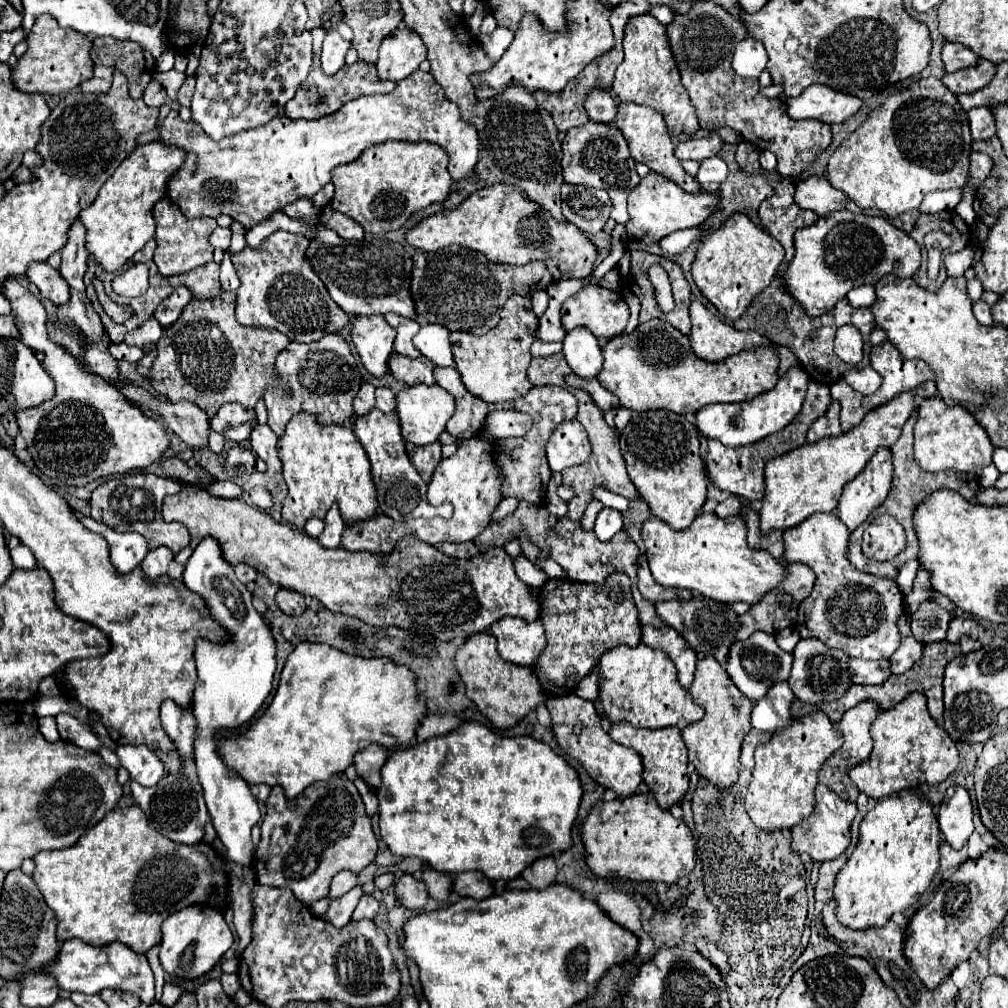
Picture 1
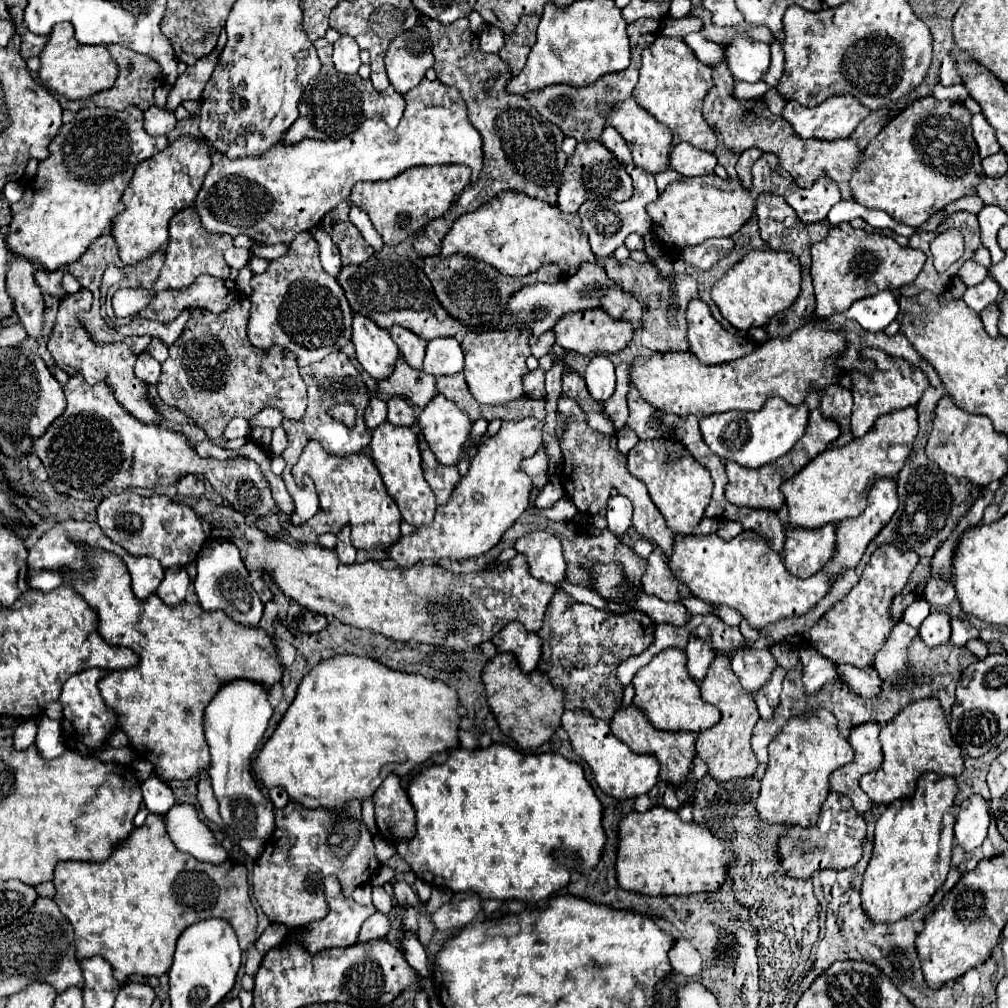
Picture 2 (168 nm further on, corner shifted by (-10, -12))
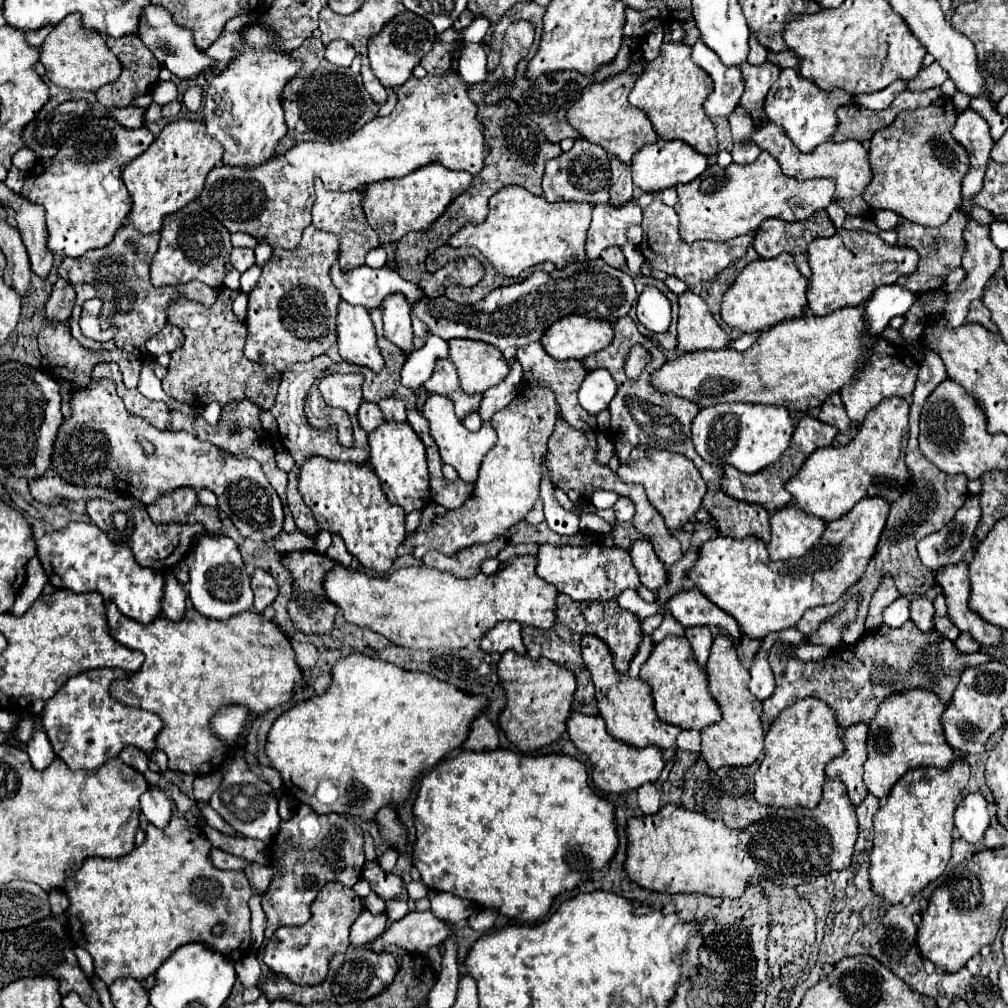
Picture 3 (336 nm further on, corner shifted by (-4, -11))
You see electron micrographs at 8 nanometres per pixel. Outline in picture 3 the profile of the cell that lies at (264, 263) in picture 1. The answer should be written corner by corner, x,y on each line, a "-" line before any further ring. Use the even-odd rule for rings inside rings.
316,227
304,229
302,241
292,251
276,251
262,267
260,281
250,291
244,355
270,363
280,373
294,363
308,363
336,343
336,317
340,295
328,279
328,267
338,259
338,239

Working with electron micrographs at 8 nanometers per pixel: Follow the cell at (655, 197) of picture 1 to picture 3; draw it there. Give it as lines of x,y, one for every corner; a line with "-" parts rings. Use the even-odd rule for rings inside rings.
762,151
760,157
750,165
730,163
726,169
710,165
704,175
698,175
690,183
676,185
674,189
678,193
678,203
674,209
680,217
682,241
728,241
756,231
760,223
770,217
800,221
808,219
818,209
826,209
832,203
834,179
788,179
776,159
768,151

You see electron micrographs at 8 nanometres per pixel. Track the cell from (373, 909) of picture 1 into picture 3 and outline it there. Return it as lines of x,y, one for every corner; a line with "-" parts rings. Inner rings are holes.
362,911
362,915
354,921
352,929
350,929
350,943
354,947
364,947
368,943
372,943
378,935
382,935
386,931
388,925
388,915
372,915
370,911

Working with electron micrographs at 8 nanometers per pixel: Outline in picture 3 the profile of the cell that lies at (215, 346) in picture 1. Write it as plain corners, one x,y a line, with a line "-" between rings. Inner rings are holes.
222,287
216,303
206,309
202,303
178,299
168,309
168,323
176,325
184,333
180,349
170,353
168,375
162,379
162,389
168,397
202,409
210,401
218,401
220,407
250,399
262,409
272,409
282,375
268,363
254,363
244,357
246,323
232,311
236,291

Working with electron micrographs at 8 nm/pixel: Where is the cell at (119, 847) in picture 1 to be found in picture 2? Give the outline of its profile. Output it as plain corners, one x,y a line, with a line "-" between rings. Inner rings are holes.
148,814
148,822
146,822
142,828
134,828
132,836
130,836
128,840
124,840
124,842
112,852
112,856
110,856
106,862
60,862
60,864
56,866
56,872
54,872
54,886
56,886
56,898
54,898
54,902
58,904
60,912
62,912
62,914
70,920
70,924
74,926
76,956
78,956
78,960
90,958
90,956
102,956
102,958
112,966
114,978
116,978
120,984
126,982
126,980
130,980
130,978
134,978
134,974
138,974
138,976
162,976
164,972
168,972
168,970
170,970
170,964
172,964
174,950
176,950
176,940
178,940
178,936
182,934
182,930
186,930
186,928
192,926
194,922
206,920
208,916
212,916
212,918
222,918
222,920
226,920
226,922
234,928
234,932
236,932
236,936
238,936
238,942
240,942
240,948
242,948
242,952
244,952
244,956
246,956
244,966
246,966
246,970
248,970
250,976
254,976
254,972
256,972
256,970
260,968
260,964
262,964
262,956
258,956
256,950
254,950
254,940
256,940
256,936
258,936
258,920
256,920
256,910
254,910
254,906
252,906
252,902
250,902
250,892
248,892
248,870
246,870
246,866
244,866
244,864
238,864
238,862
234,862
234,860
228,860
228,862
224,862
224,864
220,864
220,866
204,864
204,862
198,862
194,856
190,856
190,854
186,854
186,852
180,852
180,850
174,846
174,842
170,840
170,836
168,836
168,832
166,832
164,816
160,816
160,814

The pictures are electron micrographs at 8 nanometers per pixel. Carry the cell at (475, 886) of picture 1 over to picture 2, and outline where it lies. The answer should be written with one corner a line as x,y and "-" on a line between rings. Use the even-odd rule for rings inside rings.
458,892
452,896
450,902
440,906
430,918
436,930
446,932
446,930
460,930
468,926
476,914
482,910
480,908
480,898
472,892

